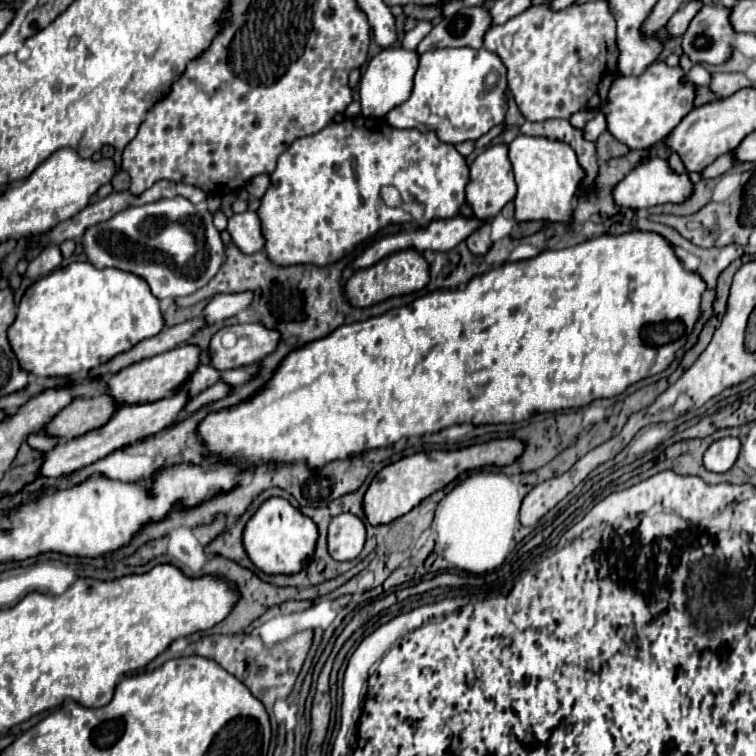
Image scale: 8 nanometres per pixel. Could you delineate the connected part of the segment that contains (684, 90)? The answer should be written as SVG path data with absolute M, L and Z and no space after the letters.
M651 64L641 76L621 76L609 90L609 106L603 106L607 130L631 150L641 150L663 140L695 106L695 84L685 80L681 66Z

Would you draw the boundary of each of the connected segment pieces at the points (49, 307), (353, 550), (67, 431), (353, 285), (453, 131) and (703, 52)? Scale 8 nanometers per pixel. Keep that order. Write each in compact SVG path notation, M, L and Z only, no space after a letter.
M73 262L59 268L33 286L29 286L19 302L17 318L9 328L9 342L27 372L35 376L79 376L89 370L107 364L121 352L131 350L141 340L157 336L165 328L165 318L159 300L151 294L149 284L133 274L119 268L95 268L91 262Z
M343 512L335 516L329 524L327 532L327 548L333 560L353 560L359 556L365 544L365 524L349 514Z
M107 392L95 398L77 398L53 418L53 422L47 426L47 434L61 438L83 436L105 426L117 408L117 400Z
M407 248L407 250L399 250L399 252L389 254L387 258L383 258L381 262L369 266L369 268L357 270L349 278L349 282L345 286L345 294L347 294L347 298L353 306L369 308L369 306L373 306L377 302L383 302L387 298L393 298L393 296L419 292L427 286L427 282L429 282L429 264L427 264L427 260L423 258L423 254L419 250Z
M443 48L421 54L413 90L407 102L393 108L385 120L393 128L435 132L441 142L459 144L477 140L507 114L507 68L485 48Z
M703 6L683 34L683 52L695 64L723 64L733 54L731 38L737 34L725 6Z

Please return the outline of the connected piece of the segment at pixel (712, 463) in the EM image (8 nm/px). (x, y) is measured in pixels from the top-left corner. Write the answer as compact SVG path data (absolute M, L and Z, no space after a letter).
M723 438L713 442L705 452L705 468L711 472L727 472L739 454L739 440L737 438Z

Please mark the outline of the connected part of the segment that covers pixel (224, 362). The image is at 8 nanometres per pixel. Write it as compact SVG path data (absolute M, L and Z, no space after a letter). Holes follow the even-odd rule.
M235 324L221 328L211 340L213 364L217 370L229 370L229 368L239 368L259 362L275 352L279 340L281 334L277 330L269 330L263 324ZM227 332L233 332L237 336L235 346L231 348L223 346L221 342L223 334Z

